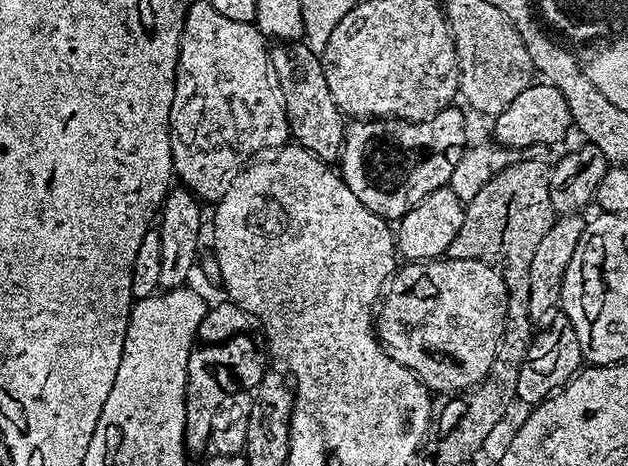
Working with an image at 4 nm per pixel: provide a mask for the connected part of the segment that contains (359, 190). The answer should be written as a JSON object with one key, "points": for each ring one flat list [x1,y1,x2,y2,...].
{"points":[[455,108,443,109,426,121,405,121,398,117,352,120,343,134,343,152,338,160,343,165,341,176,349,191,377,216,398,219,422,197,446,186,461,150,469,141,463,113]]}

